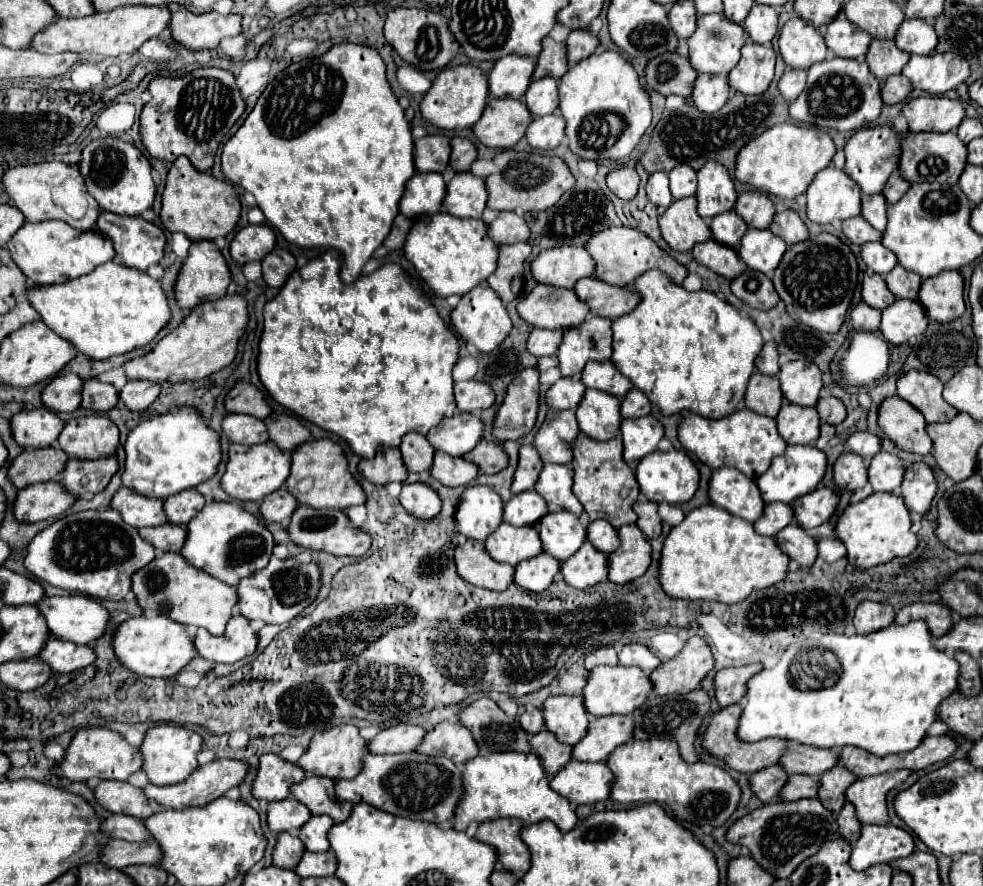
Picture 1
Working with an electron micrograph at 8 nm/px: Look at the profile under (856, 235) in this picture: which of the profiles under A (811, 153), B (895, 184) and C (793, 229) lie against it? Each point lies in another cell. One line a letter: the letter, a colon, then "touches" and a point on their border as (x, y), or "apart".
A: apart
B: apart
C: apart

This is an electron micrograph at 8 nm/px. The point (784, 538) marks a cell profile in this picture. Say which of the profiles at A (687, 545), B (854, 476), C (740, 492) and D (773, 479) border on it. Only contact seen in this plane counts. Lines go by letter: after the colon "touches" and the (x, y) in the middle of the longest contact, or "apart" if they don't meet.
A: touches (781, 548)
B: apart
C: apart
D: apart

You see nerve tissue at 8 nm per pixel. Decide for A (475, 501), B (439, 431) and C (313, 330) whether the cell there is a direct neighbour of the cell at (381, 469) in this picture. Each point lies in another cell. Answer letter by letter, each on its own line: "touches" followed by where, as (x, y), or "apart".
A: apart
B: apart
C: touches (378, 447)

